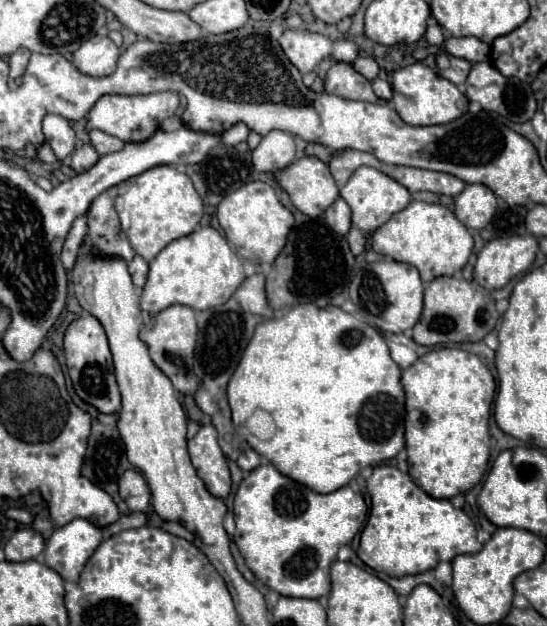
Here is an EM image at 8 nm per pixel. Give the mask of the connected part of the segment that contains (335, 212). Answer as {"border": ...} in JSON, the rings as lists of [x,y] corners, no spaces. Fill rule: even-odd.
{"border":[[[337,199],[325,211],[325,221],[337,235],[347,235],[349,227],[351,227],[351,209],[349,209],[349,205],[343,199]]]}

